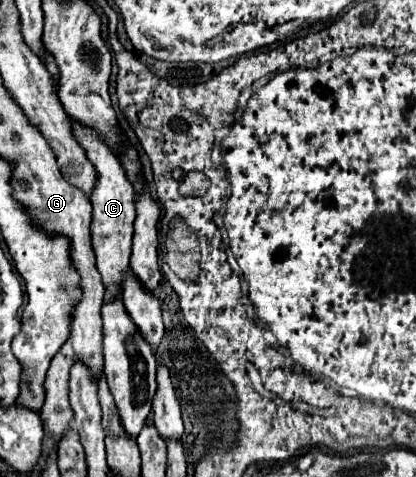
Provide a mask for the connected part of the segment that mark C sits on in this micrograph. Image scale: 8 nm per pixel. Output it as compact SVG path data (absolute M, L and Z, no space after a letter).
M73 123L73 135L83 145L89 161L97 169L97 187L91 195L91 205L93 205L91 237L97 255L97 269L105 285L105 301L111 301L113 295L121 289L123 275L129 269L131 237L133 237L133 221L135 221L135 189L131 187L131 183L127 183L127 175L123 173L119 159L107 149L107 145L101 141L101 137L95 131L81 127L79 123Z

